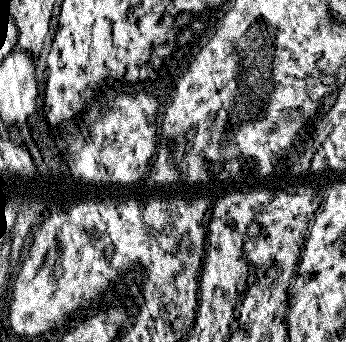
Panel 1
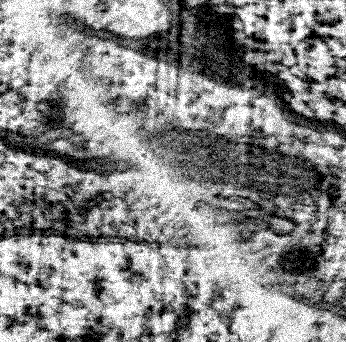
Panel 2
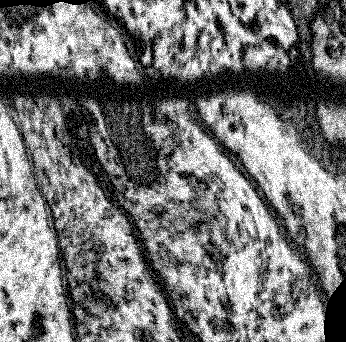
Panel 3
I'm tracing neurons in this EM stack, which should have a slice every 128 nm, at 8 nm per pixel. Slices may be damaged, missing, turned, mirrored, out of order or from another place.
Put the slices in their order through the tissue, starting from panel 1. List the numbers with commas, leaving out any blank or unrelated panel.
1, 3, 2

